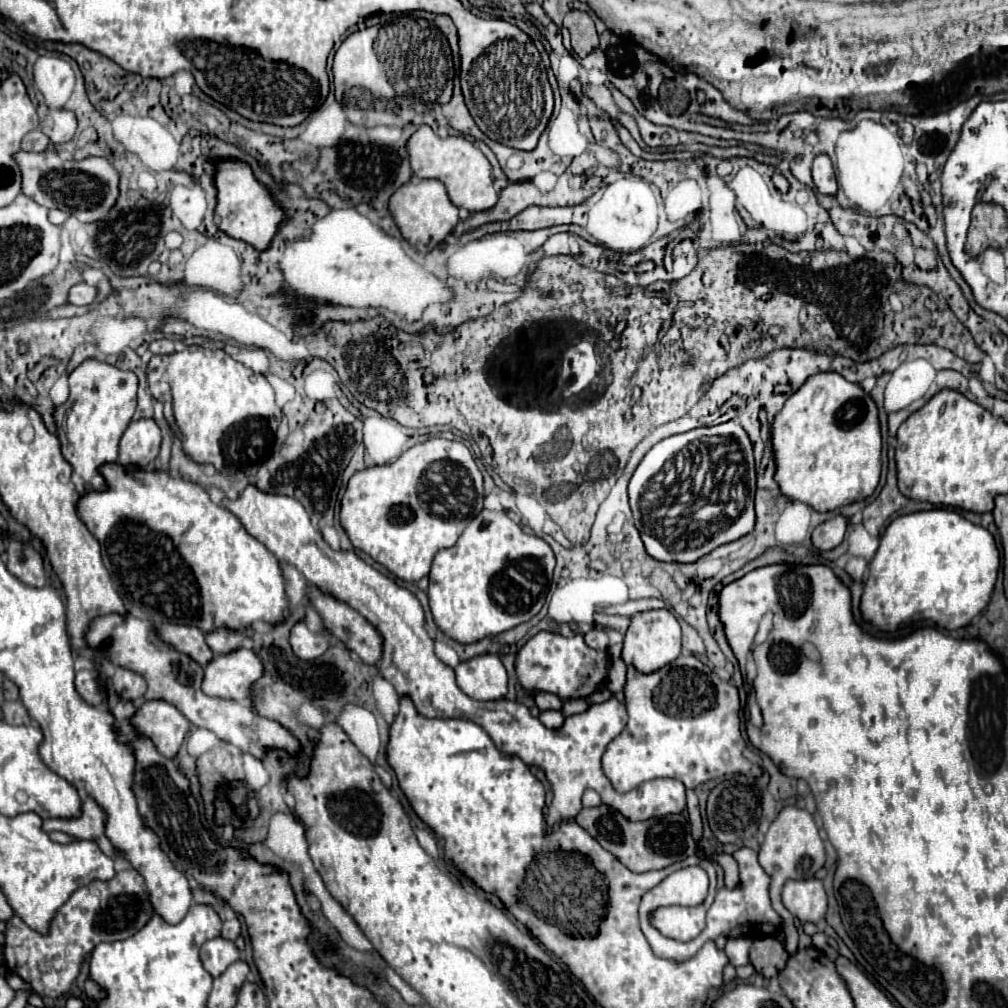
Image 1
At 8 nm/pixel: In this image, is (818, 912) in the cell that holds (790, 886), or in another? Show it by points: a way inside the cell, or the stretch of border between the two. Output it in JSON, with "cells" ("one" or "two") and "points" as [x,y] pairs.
{"cells":"one","points":[[806,900],[809,916]]}

